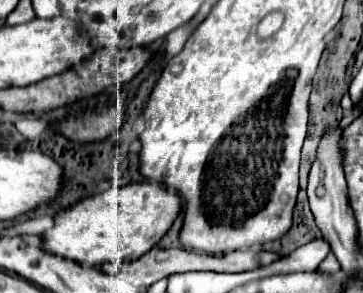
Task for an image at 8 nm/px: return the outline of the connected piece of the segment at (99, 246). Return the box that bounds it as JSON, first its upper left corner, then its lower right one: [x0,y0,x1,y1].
[41,182,179,270]

